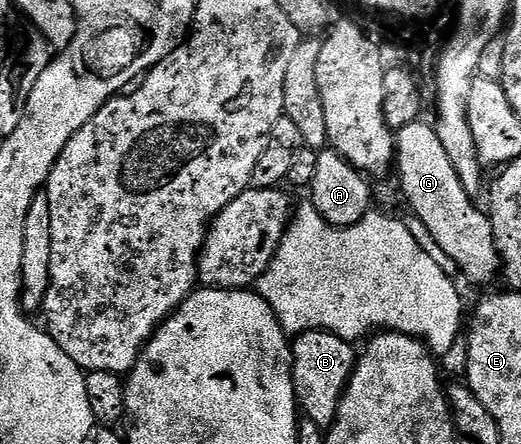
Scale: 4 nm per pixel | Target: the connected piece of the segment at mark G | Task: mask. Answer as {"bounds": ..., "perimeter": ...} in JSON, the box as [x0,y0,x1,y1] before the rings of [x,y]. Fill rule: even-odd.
{"bounds":[395,120,502,286],"perimeter":[[[424,120],[406,124],[395,135],[396,160],[395,177],[400,177],[400,190],[406,201],[412,205],[411,213],[438,240],[438,245],[454,264],[458,264],[460,274],[468,277],[476,286],[488,286],[502,270],[500,253],[494,240],[492,219],[476,207],[477,203],[468,197],[450,156],[442,149],[442,140],[438,140],[435,125],[427,126]]]}

